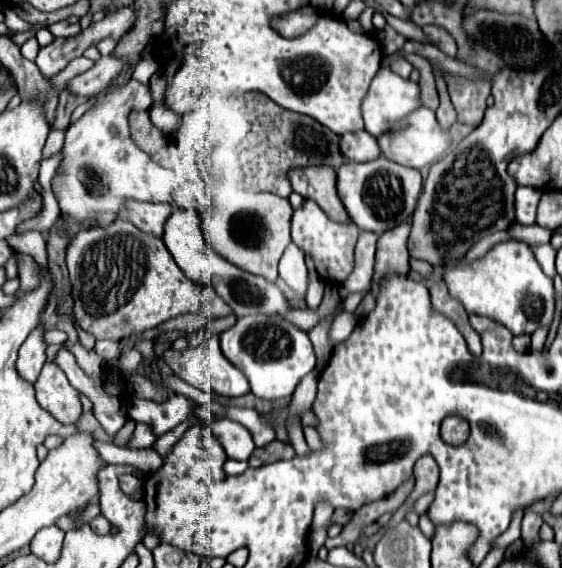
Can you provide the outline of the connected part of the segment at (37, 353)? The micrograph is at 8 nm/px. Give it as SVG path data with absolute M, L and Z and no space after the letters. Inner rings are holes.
M39 326L35 328L27 340L23 342L21 350L19 350L19 358L17 358L17 372L21 378L35 382L45 360L47 360L47 342L45 342L45 328Z

